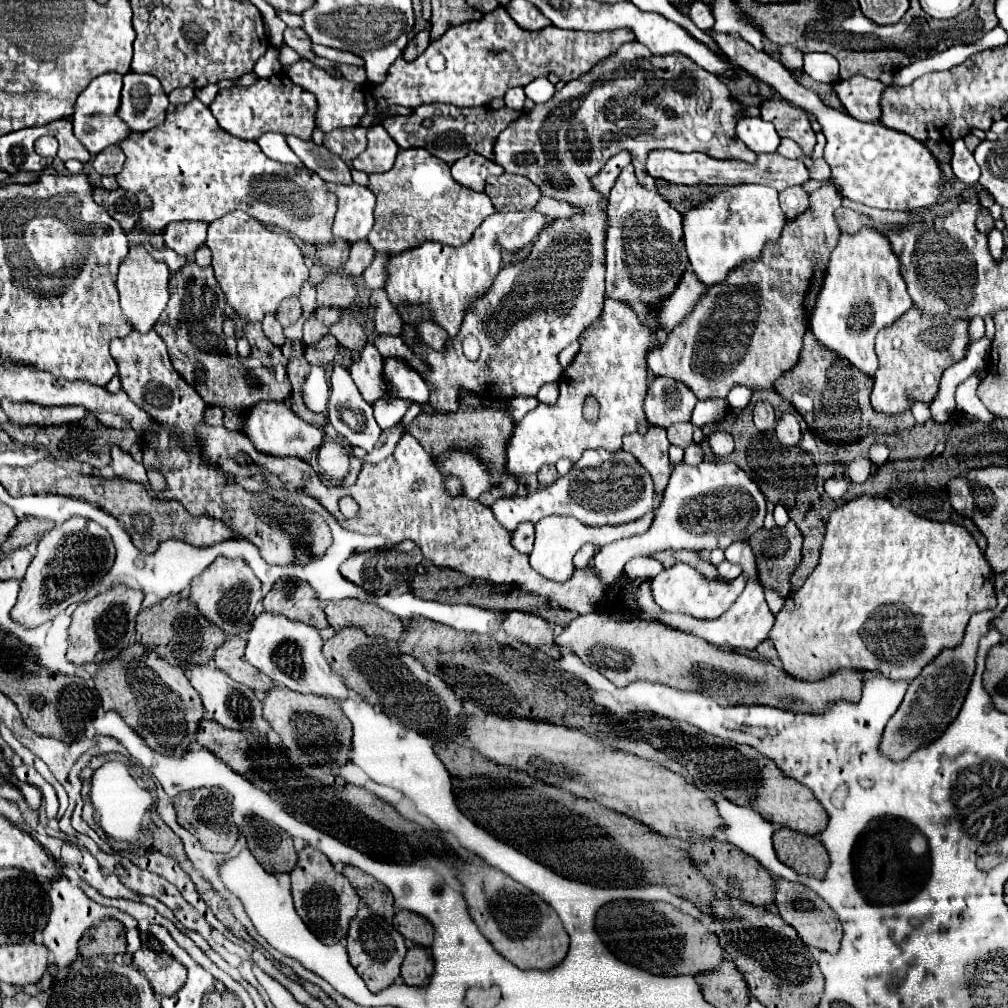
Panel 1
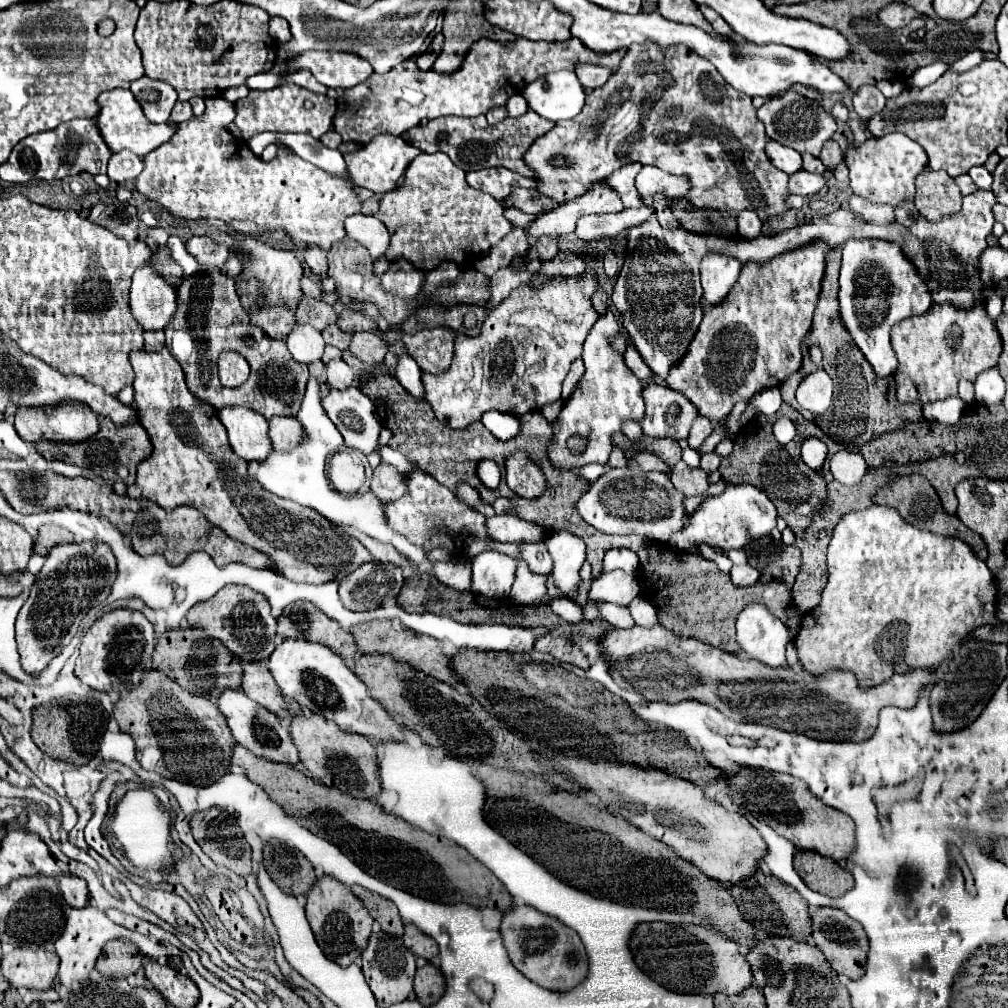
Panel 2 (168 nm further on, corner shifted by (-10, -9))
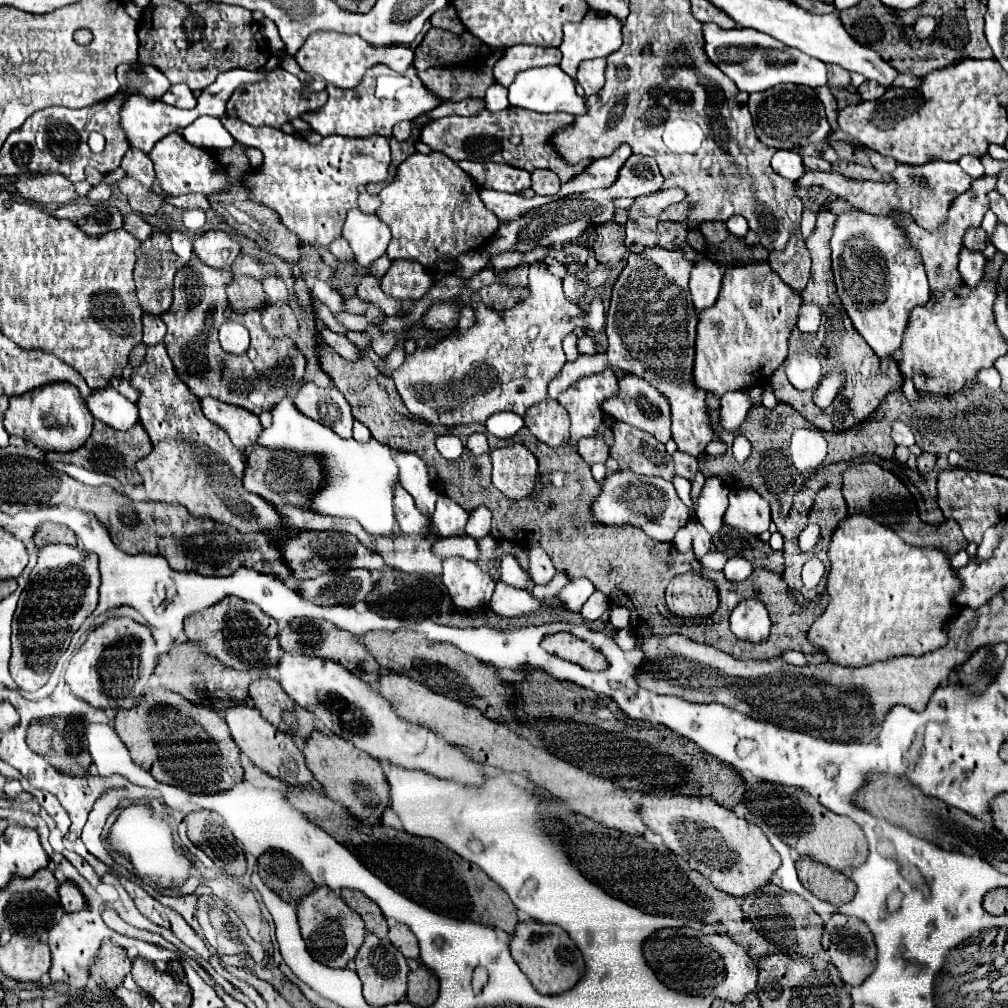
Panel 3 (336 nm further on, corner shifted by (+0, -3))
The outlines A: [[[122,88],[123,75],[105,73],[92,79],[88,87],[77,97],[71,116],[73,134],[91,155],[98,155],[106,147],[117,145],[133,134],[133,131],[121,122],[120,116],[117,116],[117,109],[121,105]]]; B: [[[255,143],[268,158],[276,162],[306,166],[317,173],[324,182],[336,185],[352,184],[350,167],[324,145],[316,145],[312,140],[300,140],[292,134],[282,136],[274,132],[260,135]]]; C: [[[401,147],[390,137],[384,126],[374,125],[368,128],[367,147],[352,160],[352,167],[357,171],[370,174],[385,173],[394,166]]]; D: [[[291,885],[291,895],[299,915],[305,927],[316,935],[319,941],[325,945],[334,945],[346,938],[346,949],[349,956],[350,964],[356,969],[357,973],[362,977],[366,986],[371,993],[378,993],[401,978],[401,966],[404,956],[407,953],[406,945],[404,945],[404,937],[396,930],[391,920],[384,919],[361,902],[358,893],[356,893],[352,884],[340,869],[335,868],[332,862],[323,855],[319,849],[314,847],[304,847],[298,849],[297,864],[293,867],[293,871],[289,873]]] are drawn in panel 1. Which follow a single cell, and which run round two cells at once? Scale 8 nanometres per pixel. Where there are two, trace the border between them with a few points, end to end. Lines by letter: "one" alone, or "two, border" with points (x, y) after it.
A: one
B: two, border (285, 136), (287, 145), (303, 165)
C: one
D: two, border (362, 903), (349, 921), (345, 937)

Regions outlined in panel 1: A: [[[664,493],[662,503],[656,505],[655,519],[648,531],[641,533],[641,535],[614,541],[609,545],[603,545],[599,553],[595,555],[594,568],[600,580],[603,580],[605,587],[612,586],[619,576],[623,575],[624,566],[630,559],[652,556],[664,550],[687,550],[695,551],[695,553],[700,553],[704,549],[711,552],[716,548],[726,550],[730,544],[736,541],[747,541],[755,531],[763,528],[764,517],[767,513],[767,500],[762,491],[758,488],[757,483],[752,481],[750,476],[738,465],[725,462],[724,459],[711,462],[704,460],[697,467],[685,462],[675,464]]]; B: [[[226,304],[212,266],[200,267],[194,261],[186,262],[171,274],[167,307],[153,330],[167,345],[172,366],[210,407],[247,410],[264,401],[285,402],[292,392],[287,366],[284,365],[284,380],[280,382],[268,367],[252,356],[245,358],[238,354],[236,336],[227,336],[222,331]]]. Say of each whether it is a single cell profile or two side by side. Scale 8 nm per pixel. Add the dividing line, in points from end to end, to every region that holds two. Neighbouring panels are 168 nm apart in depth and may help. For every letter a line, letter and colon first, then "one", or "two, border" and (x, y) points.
A: one
B: one

